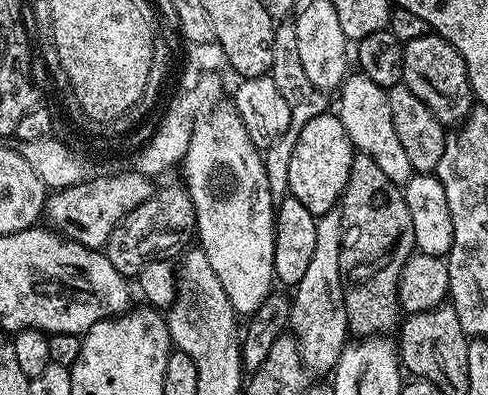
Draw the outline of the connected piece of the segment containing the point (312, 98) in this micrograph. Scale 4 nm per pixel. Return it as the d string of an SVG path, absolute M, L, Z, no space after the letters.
M282 21L274 28L274 40L272 41L272 69L270 78L276 81L276 89L284 93L284 101L288 101L290 110L290 124L288 129L271 147L265 148L264 158L266 172L268 173L268 185L270 192L275 197L282 197L290 190L288 185L288 161L292 161L292 149L296 145L296 137L300 137L300 129L312 121L312 117L323 114L327 110L323 92L312 86L308 81L308 73L304 73L304 65L300 65L300 44L296 41L296 29L293 22Z

